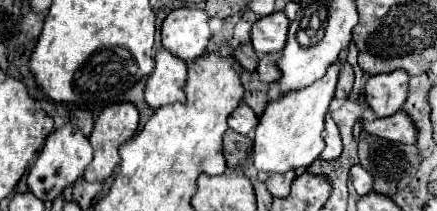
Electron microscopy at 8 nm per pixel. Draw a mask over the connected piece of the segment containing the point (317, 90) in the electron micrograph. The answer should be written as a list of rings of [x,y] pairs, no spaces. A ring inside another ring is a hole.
[[[341,60],[331,64],[327,74],[321,80],[317,80],[315,84],[311,84],[303,90],[285,94],[267,104],[267,108],[255,128],[255,158],[253,158],[253,162],[259,172],[297,170],[301,166],[309,166],[323,152],[323,148],[325,148],[323,118],[335,96],[335,84],[337,84],[341,64],[343,64]]]

